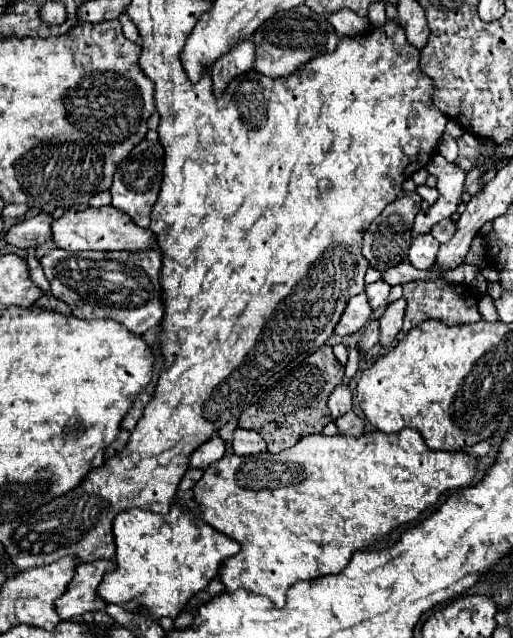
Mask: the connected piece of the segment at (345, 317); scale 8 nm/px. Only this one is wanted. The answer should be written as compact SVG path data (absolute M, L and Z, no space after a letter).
M355 295L353 299L349 299L337 327L335 327L335 335L339 337L345 337L345 335L351 335L355 331L359 331L369 319L371 319L371 313L373 309L369 307L365 295Z

